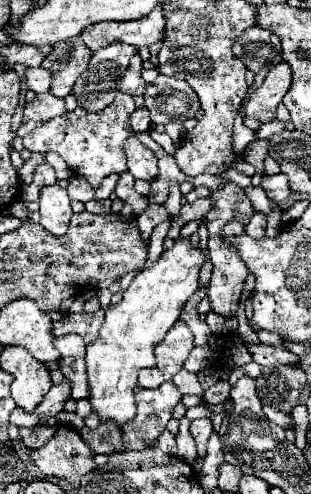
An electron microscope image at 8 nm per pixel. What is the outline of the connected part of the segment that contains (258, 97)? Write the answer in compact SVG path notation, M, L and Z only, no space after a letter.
M279 62L267 72L261 88L257 88L251 94L251 100L247 104L247 116L257 118L259 122L273 122L277 104L283 100L289 86L291 86L291 68L287 66L287 62Z

